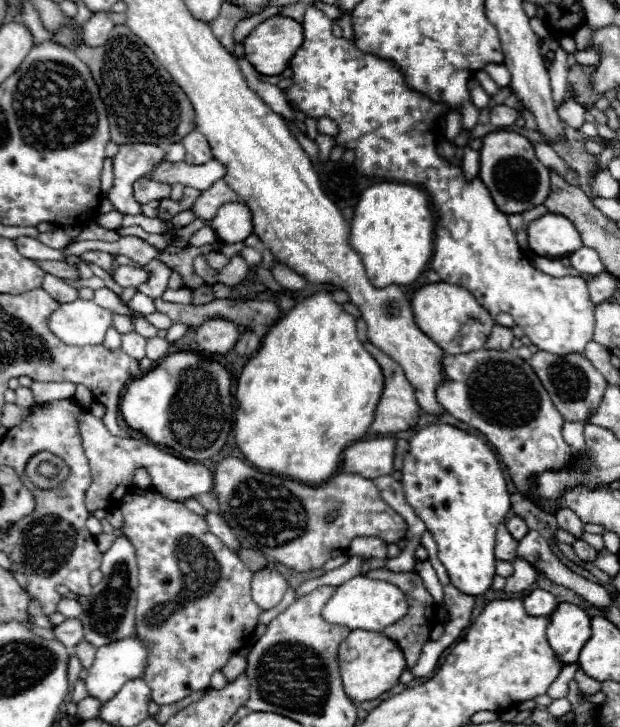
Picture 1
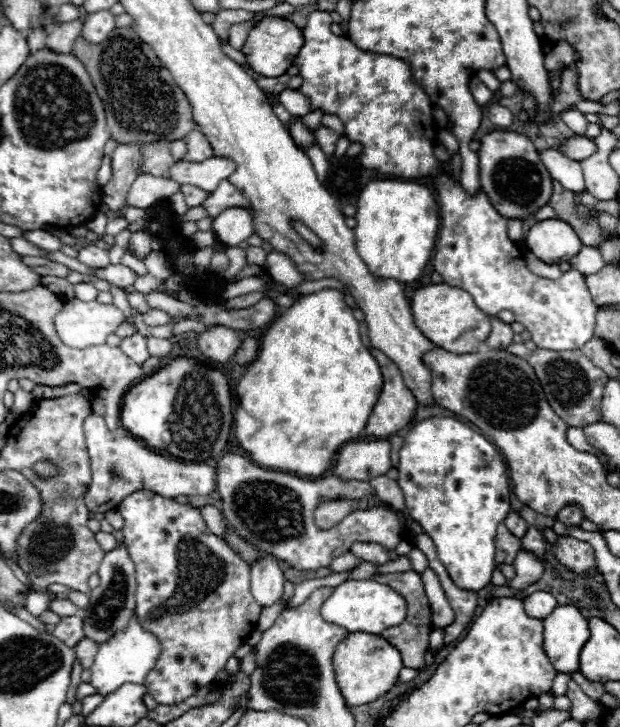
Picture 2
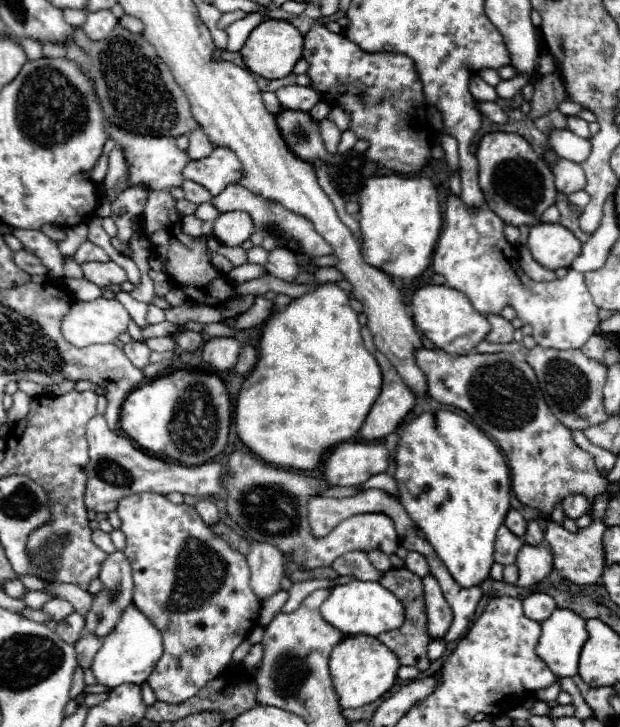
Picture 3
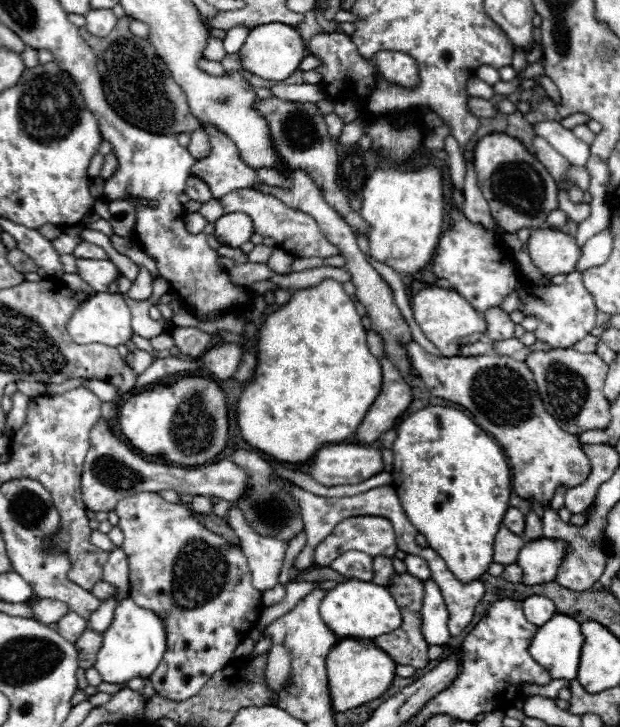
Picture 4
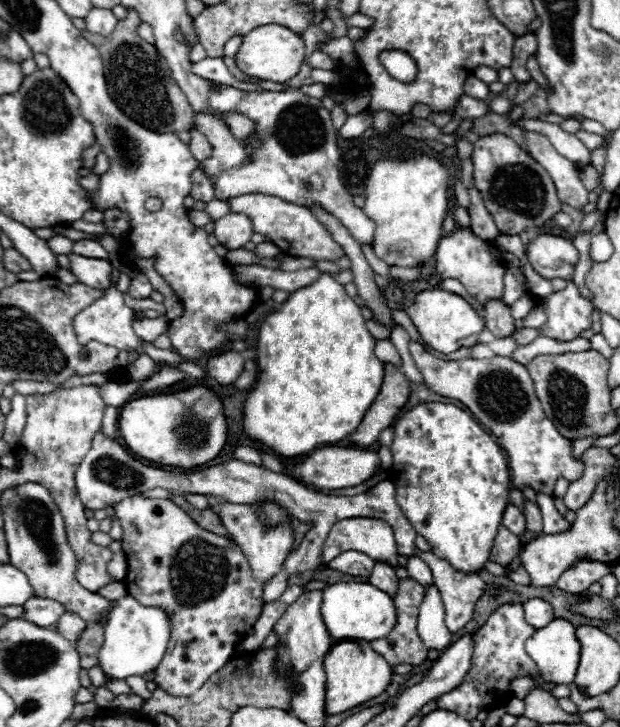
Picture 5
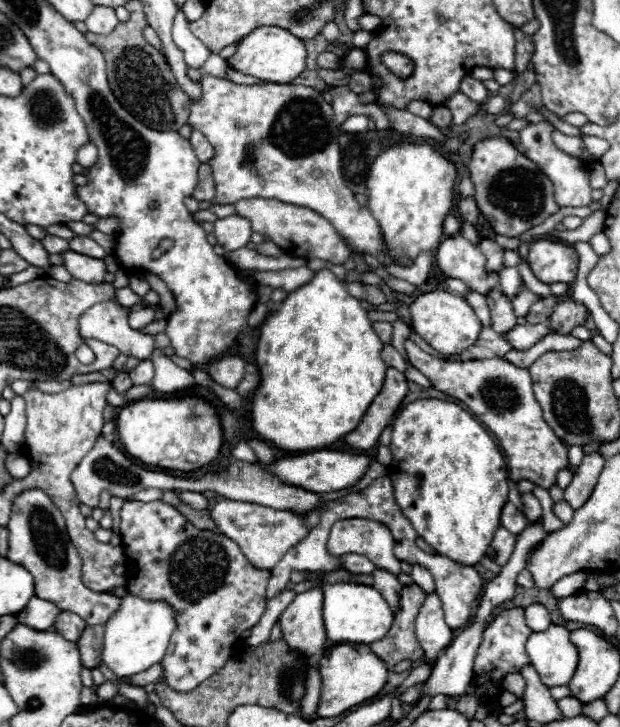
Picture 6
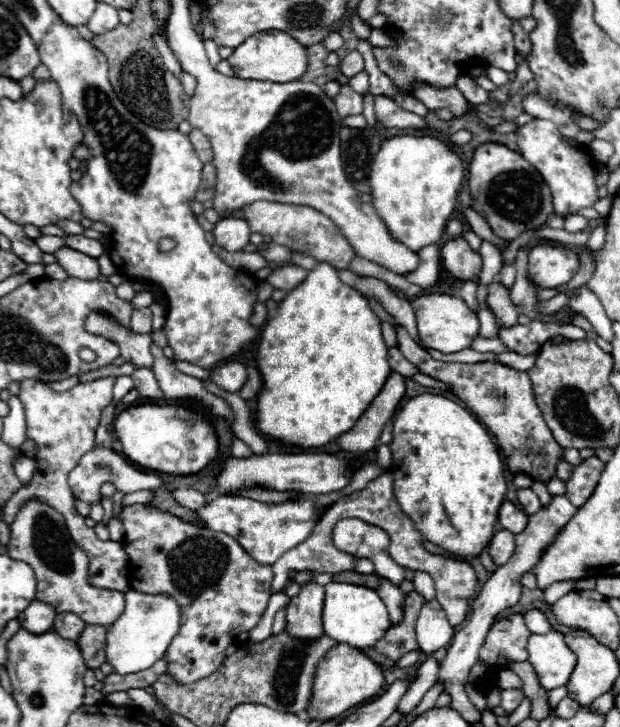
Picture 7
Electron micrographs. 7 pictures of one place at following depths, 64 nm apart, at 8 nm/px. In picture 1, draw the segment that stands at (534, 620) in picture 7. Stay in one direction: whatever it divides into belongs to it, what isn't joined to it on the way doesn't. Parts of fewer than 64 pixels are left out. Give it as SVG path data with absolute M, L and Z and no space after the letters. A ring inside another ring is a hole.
M534 590L524 598L524 608L530 616L548 616L558 606L558 600L546 590Z

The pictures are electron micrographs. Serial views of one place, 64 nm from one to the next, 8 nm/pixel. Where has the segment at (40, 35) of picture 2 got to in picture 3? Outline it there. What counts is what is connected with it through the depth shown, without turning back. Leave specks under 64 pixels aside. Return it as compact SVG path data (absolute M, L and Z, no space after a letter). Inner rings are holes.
M22 40L22 48L26 50L26 58L28 58L28 60L34 60L34 58L40 58L40 56L42 56L42 46L40 46L40 42Z

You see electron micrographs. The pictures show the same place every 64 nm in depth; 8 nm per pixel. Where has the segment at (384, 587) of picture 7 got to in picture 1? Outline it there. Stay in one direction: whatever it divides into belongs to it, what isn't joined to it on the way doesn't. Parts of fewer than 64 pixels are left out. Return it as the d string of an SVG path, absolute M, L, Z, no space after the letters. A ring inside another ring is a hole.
M354 538L348 548L350 554L368 558L386 558L386 544L380 538Z

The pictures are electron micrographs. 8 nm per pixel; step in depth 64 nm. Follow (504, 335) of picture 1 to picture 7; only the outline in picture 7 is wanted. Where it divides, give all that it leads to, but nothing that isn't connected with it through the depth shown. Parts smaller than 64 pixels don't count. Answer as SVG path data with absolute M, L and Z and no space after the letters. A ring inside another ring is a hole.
M492 282L488 288L488 298L486 298L488 308L496 316L498 326L514 326L518 318L518 308L512 304L508 288L500 282Z

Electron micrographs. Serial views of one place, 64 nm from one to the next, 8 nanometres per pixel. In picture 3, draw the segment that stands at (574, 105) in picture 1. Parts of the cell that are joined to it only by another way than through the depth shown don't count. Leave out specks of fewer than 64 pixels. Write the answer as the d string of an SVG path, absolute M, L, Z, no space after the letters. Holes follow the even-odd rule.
M568 116L566 120L568 120L568 128L570 128L576 136L586 138L586 140L590 140L590 138L592 138L592 134L590 134L590 128L588 128L588 122L586 122L586 120L580 120L580 118L574 118L574 116Z

